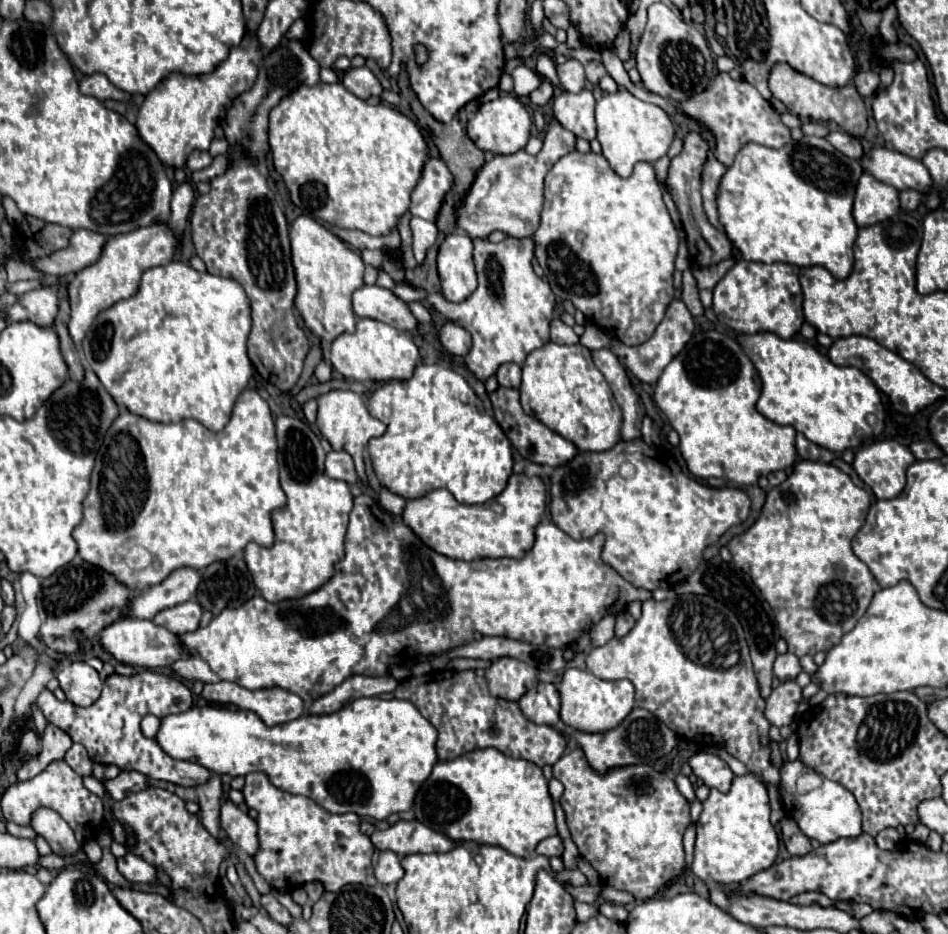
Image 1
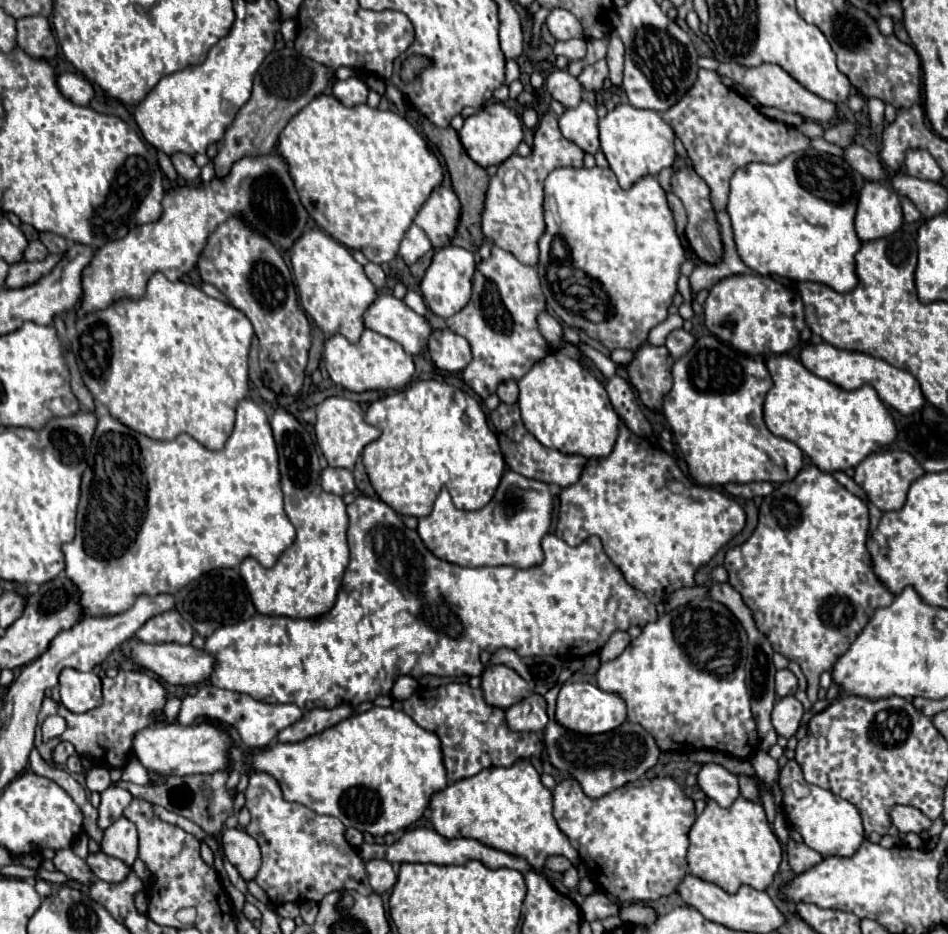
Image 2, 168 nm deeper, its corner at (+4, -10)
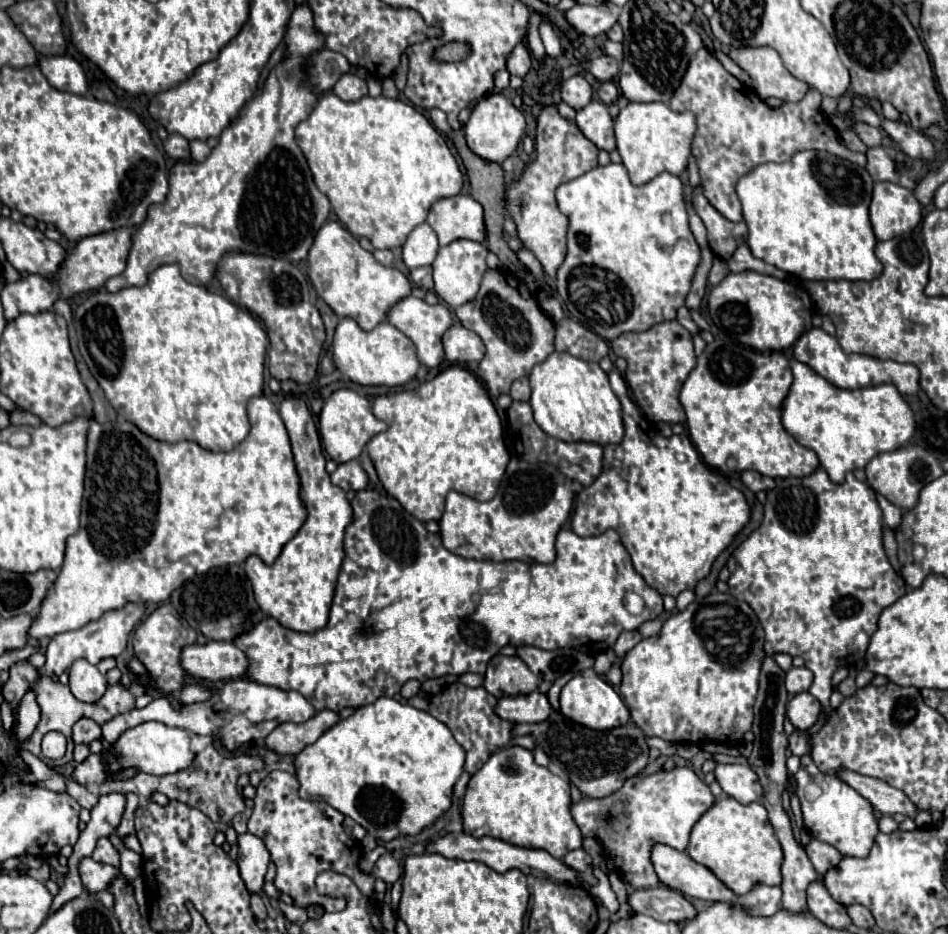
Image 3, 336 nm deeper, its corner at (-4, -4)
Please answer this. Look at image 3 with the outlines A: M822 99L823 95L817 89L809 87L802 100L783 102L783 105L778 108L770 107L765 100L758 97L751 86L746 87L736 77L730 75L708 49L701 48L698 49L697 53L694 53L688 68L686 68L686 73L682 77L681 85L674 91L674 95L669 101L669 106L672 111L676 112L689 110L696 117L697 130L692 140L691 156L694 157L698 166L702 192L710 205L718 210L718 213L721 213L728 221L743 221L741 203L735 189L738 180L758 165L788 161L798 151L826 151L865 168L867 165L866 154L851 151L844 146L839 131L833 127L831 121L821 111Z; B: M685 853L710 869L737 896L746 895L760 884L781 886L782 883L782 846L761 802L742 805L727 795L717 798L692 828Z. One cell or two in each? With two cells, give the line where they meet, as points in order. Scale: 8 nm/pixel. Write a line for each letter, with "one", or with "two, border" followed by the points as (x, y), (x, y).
A: one
B: one

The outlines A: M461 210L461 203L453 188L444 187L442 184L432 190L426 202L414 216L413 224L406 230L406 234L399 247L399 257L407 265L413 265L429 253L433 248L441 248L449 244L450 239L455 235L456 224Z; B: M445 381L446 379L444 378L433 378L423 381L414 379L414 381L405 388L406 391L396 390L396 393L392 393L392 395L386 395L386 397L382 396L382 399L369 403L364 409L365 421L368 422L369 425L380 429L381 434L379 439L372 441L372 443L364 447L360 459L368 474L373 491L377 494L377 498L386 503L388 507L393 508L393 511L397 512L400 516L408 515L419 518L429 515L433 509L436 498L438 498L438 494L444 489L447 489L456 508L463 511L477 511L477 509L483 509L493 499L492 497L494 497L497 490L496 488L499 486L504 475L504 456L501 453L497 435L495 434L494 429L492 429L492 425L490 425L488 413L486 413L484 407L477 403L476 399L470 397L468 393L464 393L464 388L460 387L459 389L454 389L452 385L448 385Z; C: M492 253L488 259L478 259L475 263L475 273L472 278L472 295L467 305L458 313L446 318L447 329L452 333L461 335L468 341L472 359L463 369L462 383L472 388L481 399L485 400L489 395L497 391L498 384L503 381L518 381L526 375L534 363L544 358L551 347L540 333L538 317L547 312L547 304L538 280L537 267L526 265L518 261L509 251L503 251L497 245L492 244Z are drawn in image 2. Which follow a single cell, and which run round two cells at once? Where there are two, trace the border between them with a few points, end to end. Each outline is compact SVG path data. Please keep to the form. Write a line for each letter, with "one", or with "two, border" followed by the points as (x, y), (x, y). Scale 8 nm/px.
A: two, border (413, 224), (417, 224), (424, 231), (433, 247)
B: one
C: one

